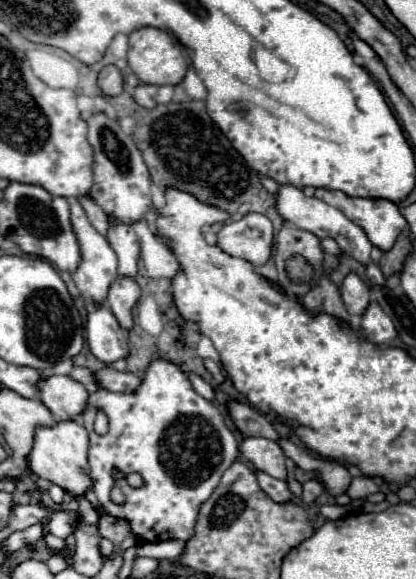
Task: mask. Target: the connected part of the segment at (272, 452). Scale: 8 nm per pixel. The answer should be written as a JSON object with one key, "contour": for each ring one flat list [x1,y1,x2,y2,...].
{"contour":[[244,438,244,442,240,444,240,454,250,464,254,464,256,470,270,474,272,478,286,478,286,458,276,442,268,438]]}

